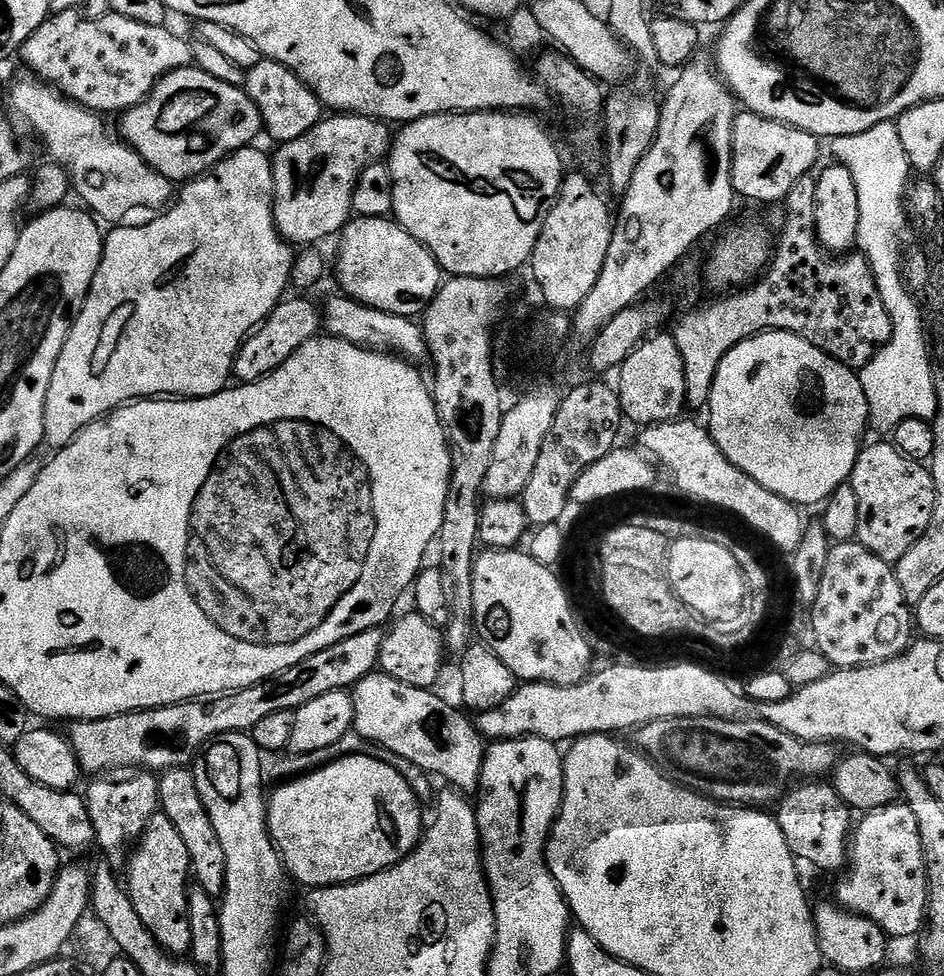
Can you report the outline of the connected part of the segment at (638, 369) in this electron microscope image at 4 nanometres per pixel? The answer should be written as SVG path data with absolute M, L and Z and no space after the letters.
M653 334L643 340L618 369L621 410L629 421L632 419L639 426L667 424L669 420L677 419L683 413L680 411L685 411L688 402L682 354L674 337L670 334L660 335Z

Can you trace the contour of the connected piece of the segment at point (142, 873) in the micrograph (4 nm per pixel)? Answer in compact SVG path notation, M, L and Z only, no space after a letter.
M163 814L150 818L146 830L140 839L135 841L127 857L127 872L128 897L132 899L134 910L138 910L138 918L142 918L142 926L146 926L146 930L150 930L150 934L154 934L159 944L172 955L180 958L191 953L188 913L188 893L192 876L190 850L186 850L186 845L182 843L182 834L178 834L178 826L174 826L170 818Z

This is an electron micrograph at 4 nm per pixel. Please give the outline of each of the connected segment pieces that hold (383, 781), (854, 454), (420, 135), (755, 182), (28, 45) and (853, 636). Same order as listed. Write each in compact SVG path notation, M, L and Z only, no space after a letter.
M357 755L344 756L340 760L332 761L324 768L317 768L314 772L307 772L305 776L297 776L273 788L276 789L273 792L271 789L270 795L266 800L268 806L268 833L272 836L276 849L280 852L280 861L284 864L287 875L295 883L297 880L298 883L305 884L305 889L308 890L331 888L333 884L353 884L356 880L365 880L374 874L394 867L395 864L401 864L416 849L416 845L420 842L420 837L426 831L424 812L420 809L423 808L422 801L416 797L414 790L410 790L406 778L402 778L402 774L398 770L394 770L394 766L390 766L378 758Z
M759 332L757 336L751 336L749 340L743 340L738 346L734 346L734 350L730 350L718 366L710 390L710 398L706 405L707 412L706 427L708 433L712 435L712 441L716 443L718 450L722 450L726 459L734 462L734 466L738 466L738 470L750 474L750 478L754 478L754 482L758 482L758 486L766 486L766 490L786 498L790 503L797 506L803 506L803 504L823 505L828 496L834 494L834 490L838 490L838 486L851 481L856 460L862 451L860 439L863 438L864 431L869 431L870 428L868 399L866 398L866 390L862 390L859 375L853 369L847 368L842 362L838 362L830 354L818 350L818 346L810 346L810 342L806 342L806 338L793 332Z
M501 110L498 112L444 112L441 116L423 116L403 125L395 133L392 147L388 149L386 163L390 170L390 178L394 182L394 206L392 216L396 223L413 236L437 262L449 277L477 276L478 278L508 278L511 272L527 265L532 258L532 251L542 234L542 226L550 214L552 207L560 196L560 187L564 185L566 167L552 136L535 120L535 115L521 114Z
M747 110L736 113L734 134L732 135L732 188L737 197L757 200L760 204L776 204L787 201L790 190L803 176L813 171L812 167L820 160L821 137L810 134L806 130L798 130L789 124L783 124L770 118L762 118Z
M58 12L49 15L48 21L34 30L32 37L24 44L22 57L28 67L25 69L31 75L43 80L45 84L51 84L57 92L80 107L97 114L123 114L147 100L163 76L193 63L192 44L170 29L168 26L146 26L142 22L134 22L134 18L122 18L117 12L93 17L82 12Z
M858 542L829 547L826 570L818 586L818 598L810 605L810 611L817 638L815 651L821 652L836 670L893 660L903 654L914 639L914 612L902 594L902 586L898 586L895 567Z

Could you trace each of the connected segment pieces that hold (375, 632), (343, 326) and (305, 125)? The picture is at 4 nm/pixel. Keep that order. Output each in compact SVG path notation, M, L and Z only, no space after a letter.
M383 627L362 630L362 634L354 634L354 638L346 638L342 642L334 642L334 646L326 646L326 650L318 650L318 654L310 654L302 662L279 672L277 676L266 678L254 686L244 688L240 692L229 692L222 696L185 700L182 704L171 704L165 708L147 708L145 712L127 712L121 716L111 716L101 720L77 720L67 729L66 735L74 754L80 763L81 773L96 778L101 774L116 774L119 768L124 770L147 770L153 774L163 774L169 768L183 768L195 761L198 753L217 736L229 734L248 734L262 718L269 714L278 714L278 710L290 710L306 706L306 702L314 702L314 698L322 698L322 694L342 692L355 688L362 678L377 671L382 644L385 636Z
M335 295L322 304L322 328L327 335L357 344L359 348L370 348L385 354L399 354L409 362L420 362L420 359L428 356L424 329L415 319L374 310L370 306L360 304L351 296Z
M262 58L258 66L245 71L242 87L254 106L258 106L260 122L266 136L268 132L269 138L276 140L277 145L302 138L322 119L322 105L314 90L310 90L310 86L306 86L306 82L302 82L302 78L294 74L294 70L278 62Z

